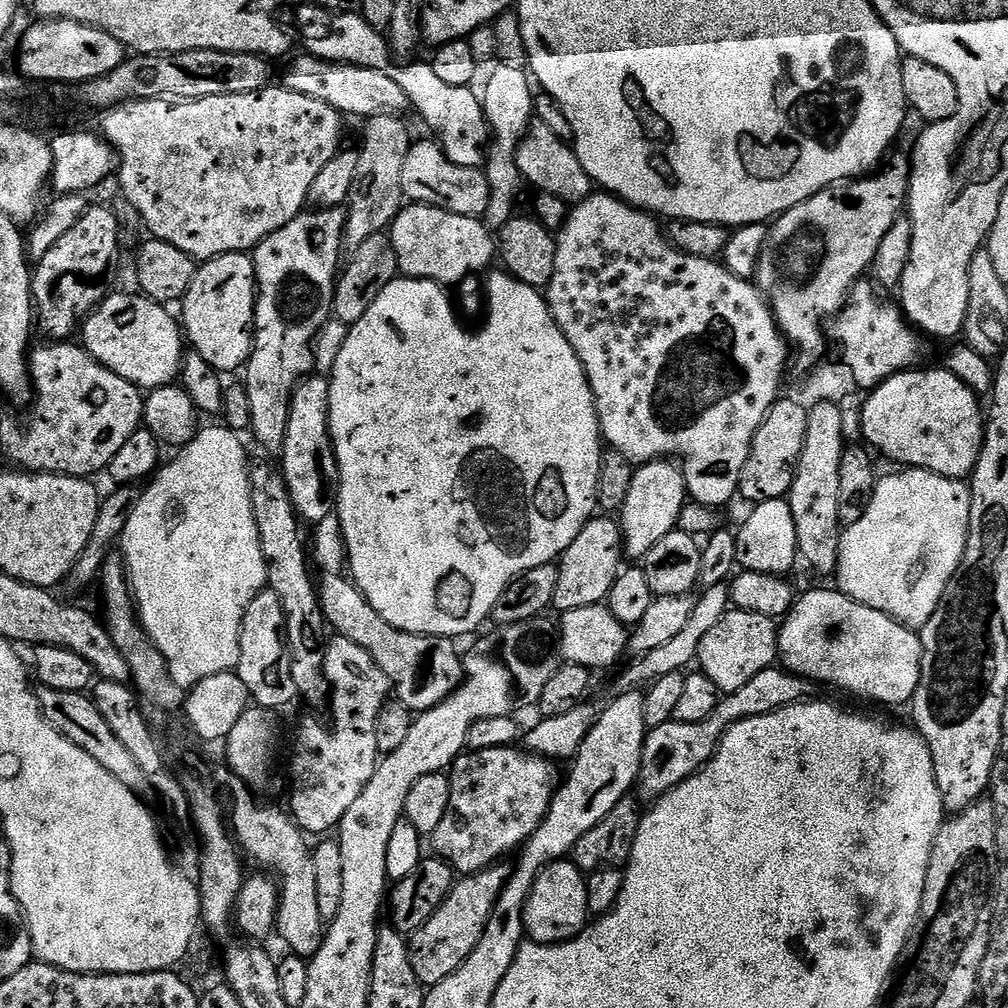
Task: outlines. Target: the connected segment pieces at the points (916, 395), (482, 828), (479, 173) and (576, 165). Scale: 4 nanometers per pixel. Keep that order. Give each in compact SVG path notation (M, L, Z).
M947 367L928 368L925 372L916 372L920 370L905 370L895 372L888 380L883 380L877 388L871 389L867 393L868 401L864 404L864 413L860 416L860 424L864 427L864 436L869 440L867 443L871 445L877 453L881 452L884 456L889 456L892 460L897 460L897 465L907 466L908 468L925 468L928 472L936 472L940 476L951 476L953 480L964 480L971 477L972 472L976 469L976 463L980 458L980 451L984 445L984 432L986 429L986 412L982 407L980 409L981 397L970 386L966 386L966 382L962 382L962 378L958 378L953 372L949 372Z
M520 746L507 748L477 748L468 750L456 759L450 772L452 790L450 792L450 811L438 826L430 833L430 848L437 857L447 860L453 869L460 874L481 872L503 861L504 856L515 853L524 847L527 840L542 826L548 816L548 807L556 797L556 789L562 776L556 773L557 761L538 756L535 752Z
M431 139L413 143L406 163L402 166L402 190L409 201L433 204L454 214L483 217L490 206L491 188L484 170L455 165L444 153L439 143Z
M537 119L528 127L528 133L517 146L518 170L529 185L536 187L537 193L554 194L554 198L562 198L569 206L575 206L587 196L592 195L594 185L590 174L582 170L582 162L578 162L576 149L556 133L557 129L551 124Z

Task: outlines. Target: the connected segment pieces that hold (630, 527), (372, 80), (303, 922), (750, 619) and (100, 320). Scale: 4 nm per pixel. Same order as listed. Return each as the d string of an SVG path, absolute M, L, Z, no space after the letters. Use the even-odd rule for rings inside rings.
M671 459L649 460L641 463L639 467L633 471L632 482L630 484L630 494L626 498L624 507L619 509L618 523L620 531L624 534L624 550L629 557L632 556L633 561L643 561L646 554L650 554L650 550L654 550L654 546L658 546L658 542L662 542L662 538L666 538L666 534L677 531L680 515L684 509L684 505L689 503L690 493L688 491L688 483L684 477L684 469L679 463L673 462Z
M300 54L289 66L286 86L298 94L318 98L334 106L342 114L353 112L361 118L400 114L403 113L403 108L409 107L406 90L402 90L402 86L398 86L398 82L394 82L394 78L388 72L354 64L336 64L333 60L323 60L307 54Z
M240 792L230 804L230 824L238 837L238 843L249 861L257 860L261 869L281 868L284 884L280 888L280 909L276 915L278 936L289 944L295 955L312 957L322 946L326 921L318 908L318 881L314 878L313 849L308 848L305 833L300 831L287 811L263 808L248 792Z
M741 608L729 610L720 619L718 626L706 634L700 643L699 671L714 682L721 693L731 694L742 690L750 678L762 674L762 670L773 667L778 660L778 624L766 614L747 612Z
M113 291L104 301L92 311L91 316L82 325L82 336L84 332L83 347L99 361L100 364L107 365L116 374L126 378L128 382L136 385L141 390L151 390L154 388L165 388L167 384L176 384L184 366L186 355L186 337L181 325L171 316L169 309L165 305L157 304L154 300L149 300L143 294L131 296L128 292Z

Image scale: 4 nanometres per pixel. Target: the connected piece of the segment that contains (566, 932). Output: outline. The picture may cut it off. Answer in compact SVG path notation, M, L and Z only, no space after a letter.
M571 859L559 860L557 864L551 864L544 869L536 879L534 890L524 907L524 931L527 939L533 944L561 944L567 940L573 940L579 932L584 931L590 923L588 910L588 882L585 873L573 864Z

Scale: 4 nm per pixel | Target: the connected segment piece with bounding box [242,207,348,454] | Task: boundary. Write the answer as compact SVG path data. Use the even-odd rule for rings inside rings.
M343 207L305 210L296 216L282 230L274 230L254 249L256 262L256 345L252 348L252 357L242 372L242 383L248 390L252 422L250 432L268 452L283 453L286 442L287 426L290 422L290 406L296 387L306 376L313 375L316 367L314 345L316 337L333 319L336 282L342 271L340 252L344 248L344 224L348 213Z

